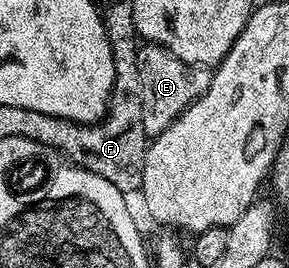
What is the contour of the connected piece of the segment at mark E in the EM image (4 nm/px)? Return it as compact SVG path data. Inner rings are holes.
M145 43L137 50L143 127L146 134L156 135L177 120L178 115L209 89L213 69L203 65L188 65L183 59L171 55L160 45Z

